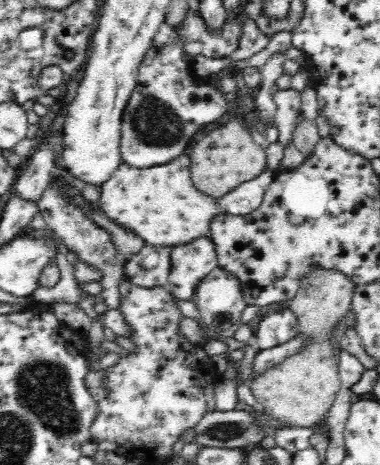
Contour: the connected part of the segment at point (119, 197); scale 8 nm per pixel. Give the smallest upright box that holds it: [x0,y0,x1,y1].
[98,154,223,246]

